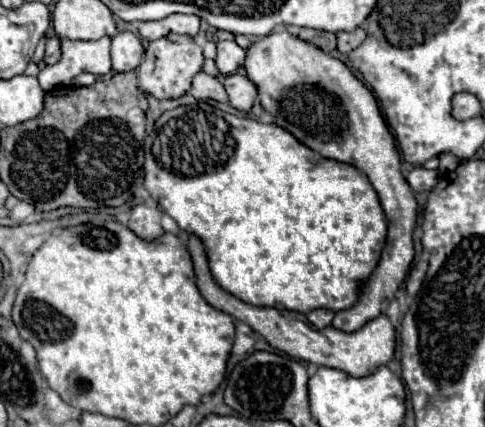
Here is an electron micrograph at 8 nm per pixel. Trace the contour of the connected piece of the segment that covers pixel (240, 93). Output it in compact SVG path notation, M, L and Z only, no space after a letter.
M230 74L222 82L230 96L230 104L240 112L248 112L258 98L258 90L254 88L254 84L242 74Z

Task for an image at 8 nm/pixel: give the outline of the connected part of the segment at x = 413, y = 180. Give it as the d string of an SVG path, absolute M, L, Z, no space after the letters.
M418 166L418 168L414 168L414 170L408 172L406 182L410 184L410 188L412 188L414 192L430 190L430 188L434 188L436 182L438 182L438 170L426 170L426 168Z

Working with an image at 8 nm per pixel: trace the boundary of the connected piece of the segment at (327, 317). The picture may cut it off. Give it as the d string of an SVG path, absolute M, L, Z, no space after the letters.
M320 308L320 310L312 310L312 312L308 312L306 318L308 318L308 322L310 322L312 326L316 326L316 328L326 328L326 326L332 324L334 312L332 312L332 310L324 310L324 308Z

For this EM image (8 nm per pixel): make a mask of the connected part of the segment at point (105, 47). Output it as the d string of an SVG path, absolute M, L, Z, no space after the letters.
M104 36L96 42L80 42L80 40L60 40L62 56L56 64L46 66L38 74L38 82L44 90L52 90L56 86L70 86L72 78L82 72L90 74L108 74L110 66L110 38Z

